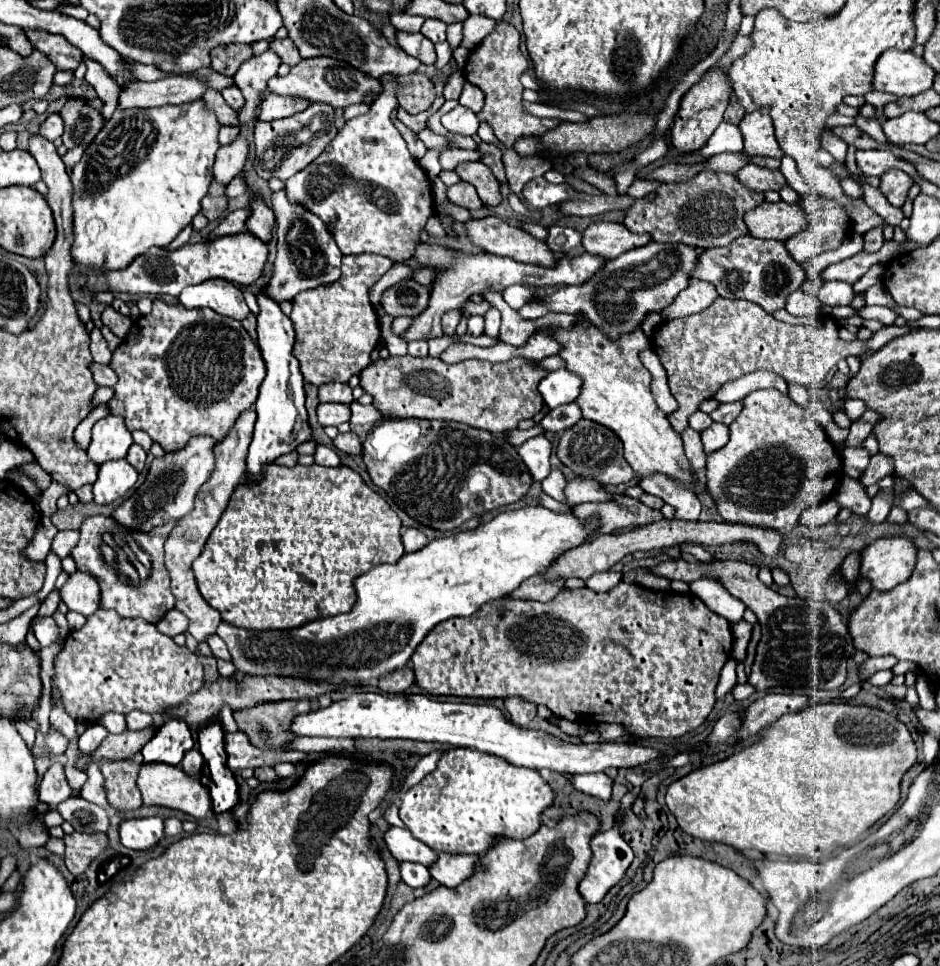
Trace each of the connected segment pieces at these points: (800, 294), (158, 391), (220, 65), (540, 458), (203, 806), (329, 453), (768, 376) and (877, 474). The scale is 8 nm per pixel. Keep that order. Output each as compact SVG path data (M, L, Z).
M806 279L804 285L800 289L796 289L794 293L790 293L790 297L786 299L786 311L790 315L818 315L820 311L820 303L818 299L812 295L818 291L818 287L822 285L822 279Z
M160 299L154 301L154 307L152 307L152 313L150 315L144 315L138 321L134 321L134 325L132 325L130 333L126 335L126 339L112 353L110 367L118 375L118 383L114 385L114 391L116 391L114 393L114 399L108 403L110 405L110 413L124 417L128 431L136 431L136 429L146 431L152 437L152 441L160 443L160 447L164 451L180 451L180 449L184 449L184 445L194 435L212 435L218 441L224 439L224 433L228 433L228 429L232 429L236 417L240 417L242 411L250 409L256 403L258 389L260 389L260 385L262 385L262 381L266 377L266 365L264 365L264 359L262 359L262 353L260 353L258 345L250 339L250 335L244 331L244 327L240 325L240 321L234 321L230 317L220 317L218 313L214 313L210 309L192 309L190 311L190 309L184 309L180 303L178 305L168 305L168 303L160 301Z
M224 45L216 47L210 53L210 67L222 75L232 77L240 63L244 63L248 57L252 57L252 47L250 45Z
M544 435L528 439L520 445L520 449L518 449L520 459L524 461L524 465L532 473L534 481L542 481L548 477L548 473L550 473L550 451L552 451L552 445Z
M164 763L142 765L140 775L138 775L138 789L142 793L144 805L158 805L158 807L176 809L176 811L192 815L194 819L204 819L212 807L208 787L200 785L200 779L186 775L180 767L174 767L174 765L164 765Z
M318 445L316 453L314 453L314 461L318 465L324 465L324 467L340 467L342 465L340 457L336 455L336 451L332 451L332 449L324 447L324 445Z
M758 370L747 374L735 381L724 384L714 398L720 403L730 403L743 399L748 393L763 388L778 389L784 395L788 395L788 385L779 375L767 371Z
M876 453L876 455L870 459L870 465L868 465L868 469L864 471L860 483L862 483L864 487L868 487L868 485L884 479L886 475L892 475L892 473L894 473L894 461L892 461L892 457L884 455L884 453Z

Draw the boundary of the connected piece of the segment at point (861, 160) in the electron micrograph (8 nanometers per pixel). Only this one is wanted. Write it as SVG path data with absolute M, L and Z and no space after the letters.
M884 149L884 151L856 151L856 163L864 175L878 175L880 177L888 169L902 169L908 175L916 173L916 169L912 169L910 163L894 157L894 153L888 149Z

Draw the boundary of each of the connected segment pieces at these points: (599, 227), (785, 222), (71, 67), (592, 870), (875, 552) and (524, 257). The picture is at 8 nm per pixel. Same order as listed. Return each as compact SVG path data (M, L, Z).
M596 221L586 227L586 233L582 233L582 247L598 257L614 259L624 251L642 247L650 243L650 235L636 235L628 231L622 223L606 223Z
M778 201L762 203L760 207L744 213L744 223L752 237L786 241L806 227L806 217L798 205Z
M24 29L24 35L28 37L32 49L40 49L56 65L58 71L76 71L84 57L80 49L68 43L64 35L52 35L42 29Z
M614 827L606 833L596 833L590 841L592 861L580 881L580 893L586 903L600 903L604 895L624 877L634 853Z
M904 537L878 539L862 549L860 555L860 575L878 591L890 591L904 583L916 563L916 547Z
M498 217L472 219L466 223L468 237L492 255L510 257L520 263L534 263L540 267L556 265L558 257L548 251L548 245L534 239L520 227L508 225Z

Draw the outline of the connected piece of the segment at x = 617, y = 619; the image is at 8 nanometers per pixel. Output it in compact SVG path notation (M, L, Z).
M620 581L616 587L612 587L606 593L594 593L588 587L574 589L574 591L562 591L558 593L552 601L548 603L538 603L538 601L516 601L510 597L490 601L482 609L478 609L472 617L454 617L452 621L444 621L444 625L436 625L432 633L428 633L424 645L416 649L412 655L414 663L414 677L416 685L422 687L430 695L456 695L456 697L482 697L482 699L506 699L506 697L522 697L526 701L532 701L536 705L546 705L552 715L558 719L568 719L580 725L598 725L598 723L618 723L626 729L628 735L636 739L676 739L682 737L684 733L696 729L706 721L710 715L714 703L716 703L716 685L720 671L724 663L732 655L732 629L730 623L710 611L696 595L676 595L672 591L652 591L636 583L626 583Z

